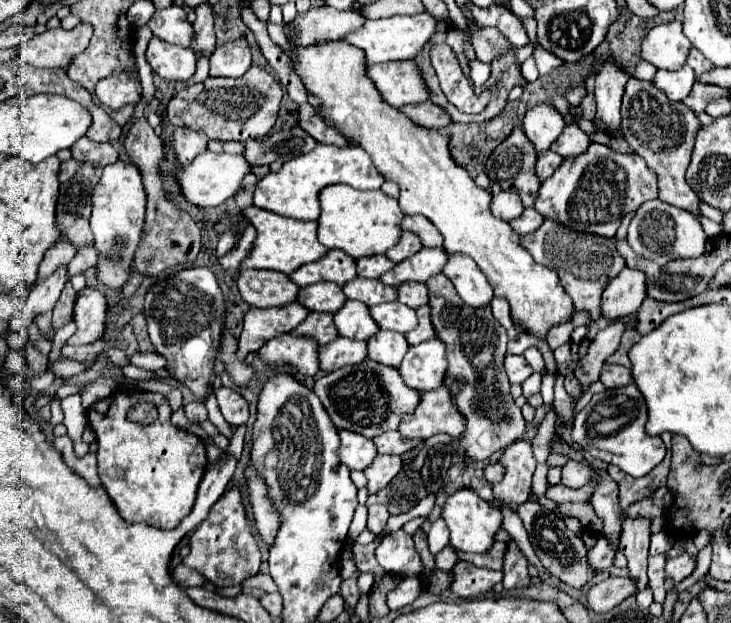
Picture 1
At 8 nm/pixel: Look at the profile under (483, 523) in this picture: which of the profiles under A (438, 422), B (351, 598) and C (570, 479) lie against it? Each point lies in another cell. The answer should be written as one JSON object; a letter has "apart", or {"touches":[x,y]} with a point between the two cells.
{"A":"apart","B":"apart","C":"apart"}

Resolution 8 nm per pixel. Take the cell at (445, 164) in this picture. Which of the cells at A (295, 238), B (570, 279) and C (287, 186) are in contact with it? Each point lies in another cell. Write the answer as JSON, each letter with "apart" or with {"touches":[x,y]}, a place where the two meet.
{"A":"apart","B":{"touches":[550,269]},"C":{"touches":[372,162]}}

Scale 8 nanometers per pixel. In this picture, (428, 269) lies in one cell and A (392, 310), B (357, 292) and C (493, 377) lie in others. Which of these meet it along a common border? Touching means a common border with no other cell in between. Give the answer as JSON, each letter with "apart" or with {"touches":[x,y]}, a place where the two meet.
{"A":"apart","B":{"touches":[385,283]},"C":{"touches":[432,276]}}

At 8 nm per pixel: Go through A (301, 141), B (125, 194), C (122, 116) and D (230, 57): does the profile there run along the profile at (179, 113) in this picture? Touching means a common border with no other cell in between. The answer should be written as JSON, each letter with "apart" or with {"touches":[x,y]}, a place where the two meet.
{"A":{"touches":[258,138]},"B":"apart","C":"apart","D":{"touches":[231,77]}}

